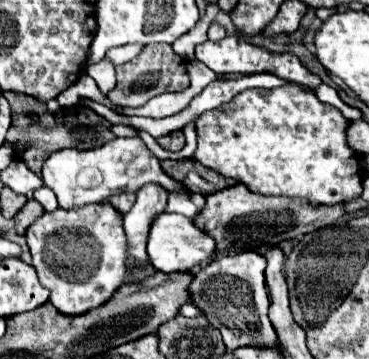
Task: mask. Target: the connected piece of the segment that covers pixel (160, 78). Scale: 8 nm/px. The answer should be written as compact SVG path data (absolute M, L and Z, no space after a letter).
M147 44L145 50L131 62L117 66L117 86L107 94L107 98L119 106L143 106L147 100L163 92L179 92L189 86L187 62L177 56L171 44Z

